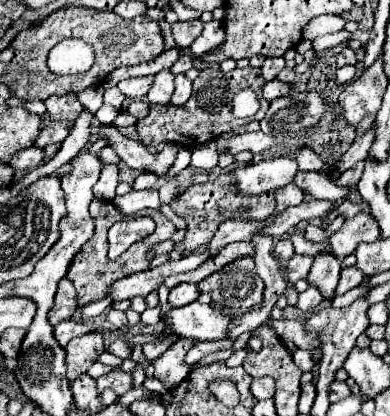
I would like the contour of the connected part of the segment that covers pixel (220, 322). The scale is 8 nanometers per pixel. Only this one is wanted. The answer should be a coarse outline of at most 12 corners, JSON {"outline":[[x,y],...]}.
{"outline":[[198,301],[172,307],[160,323],[172,333],[222,339],[230,313]]}

